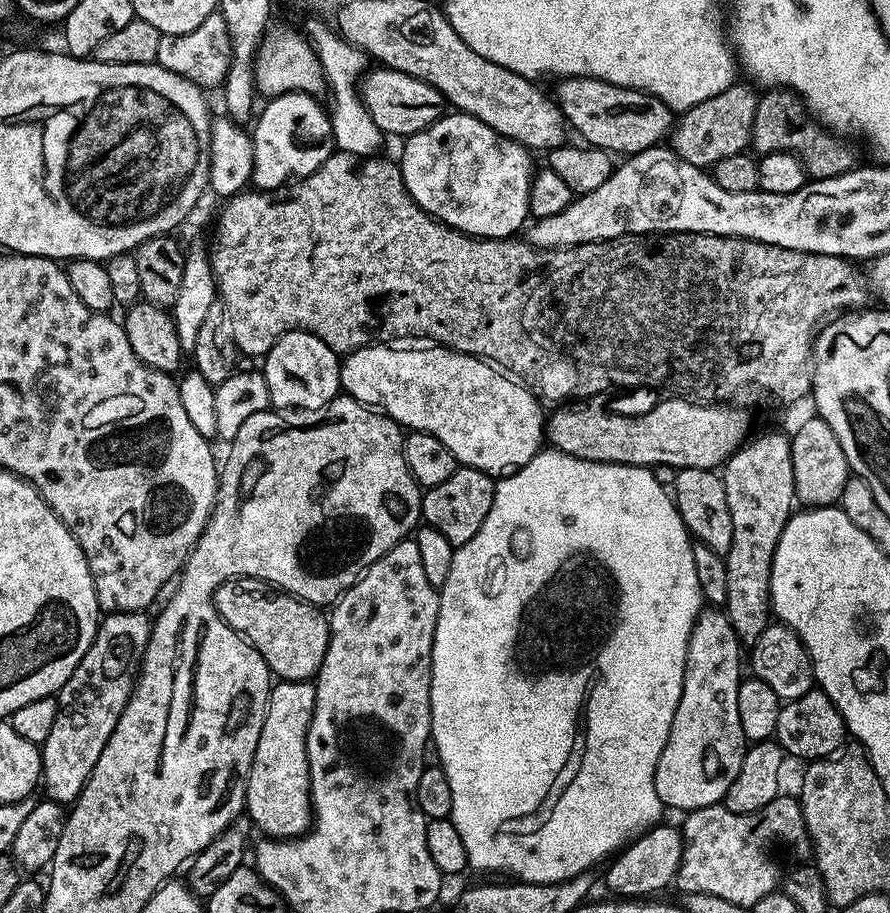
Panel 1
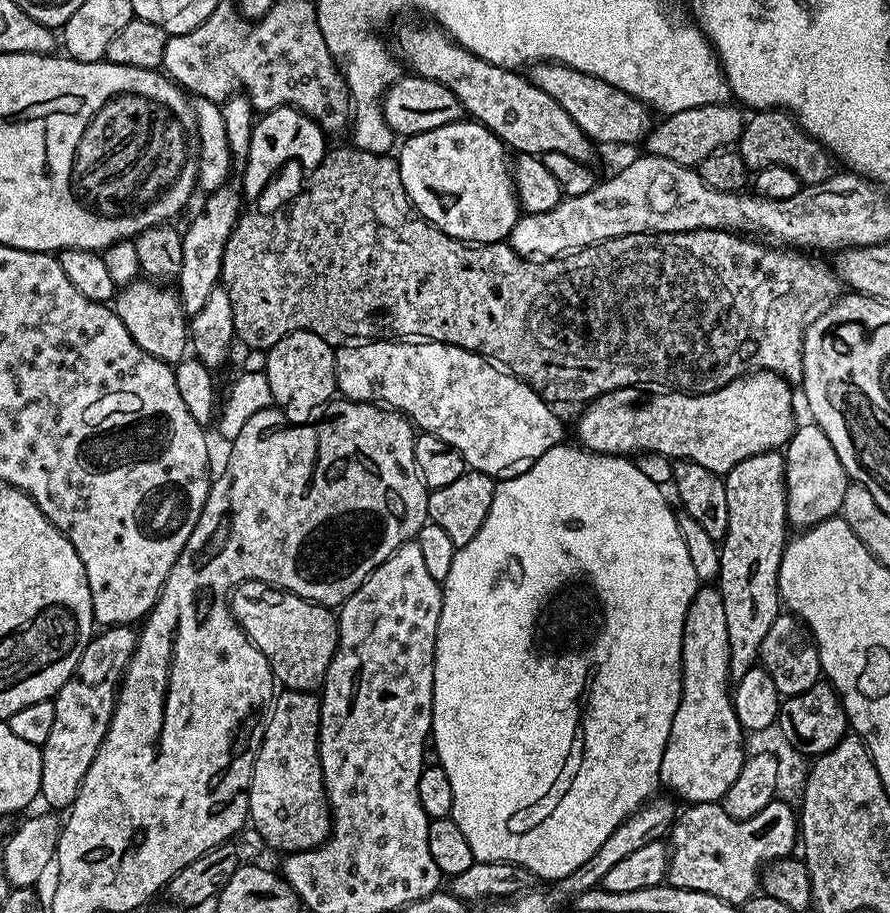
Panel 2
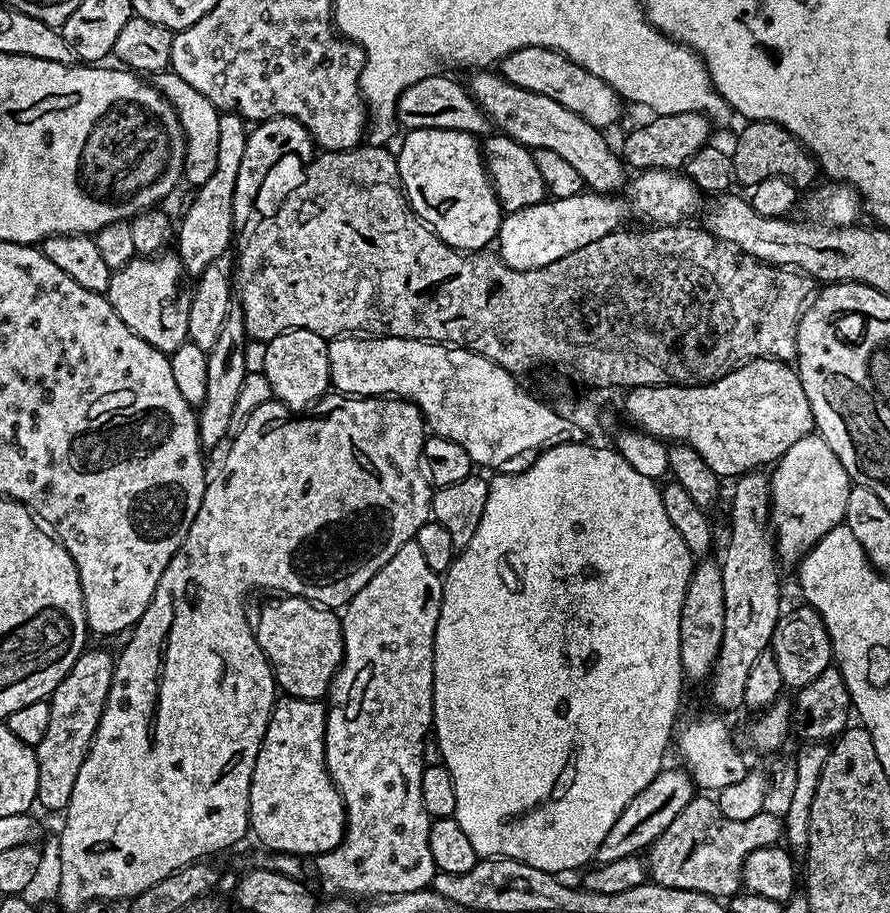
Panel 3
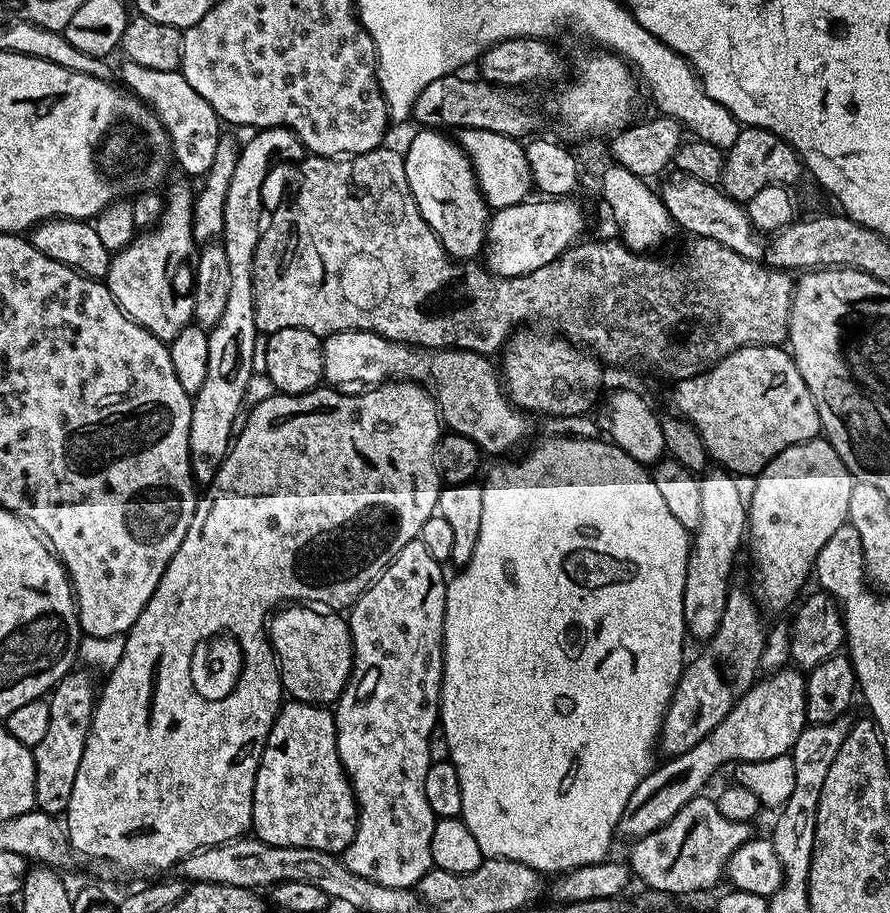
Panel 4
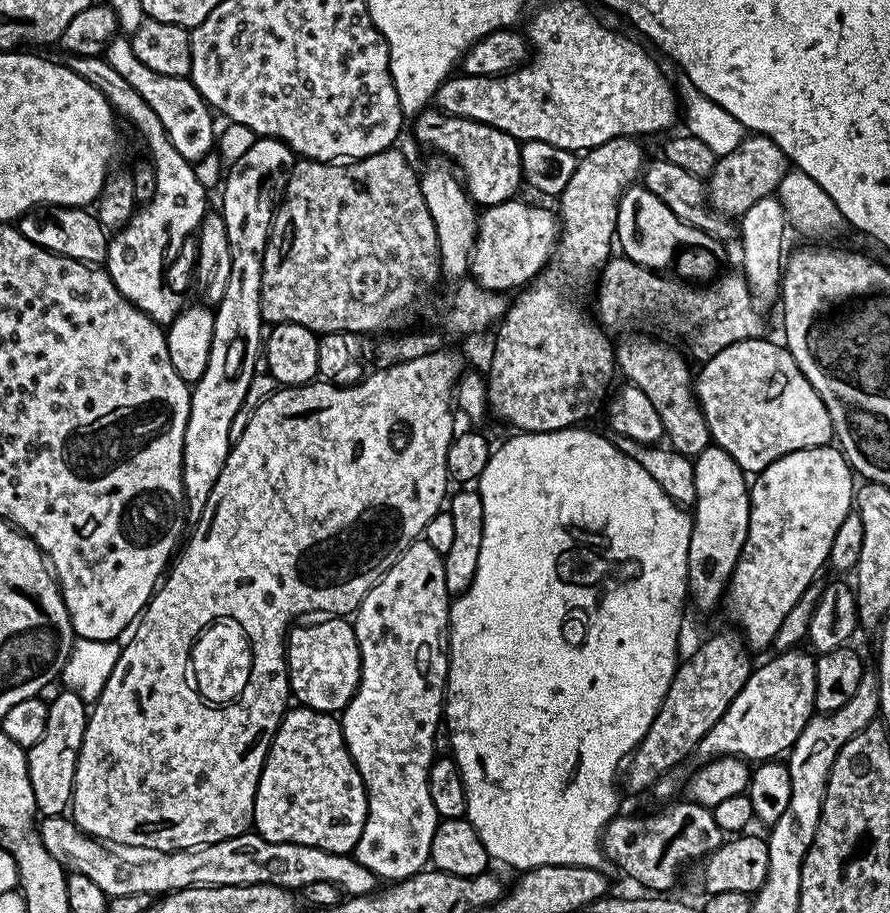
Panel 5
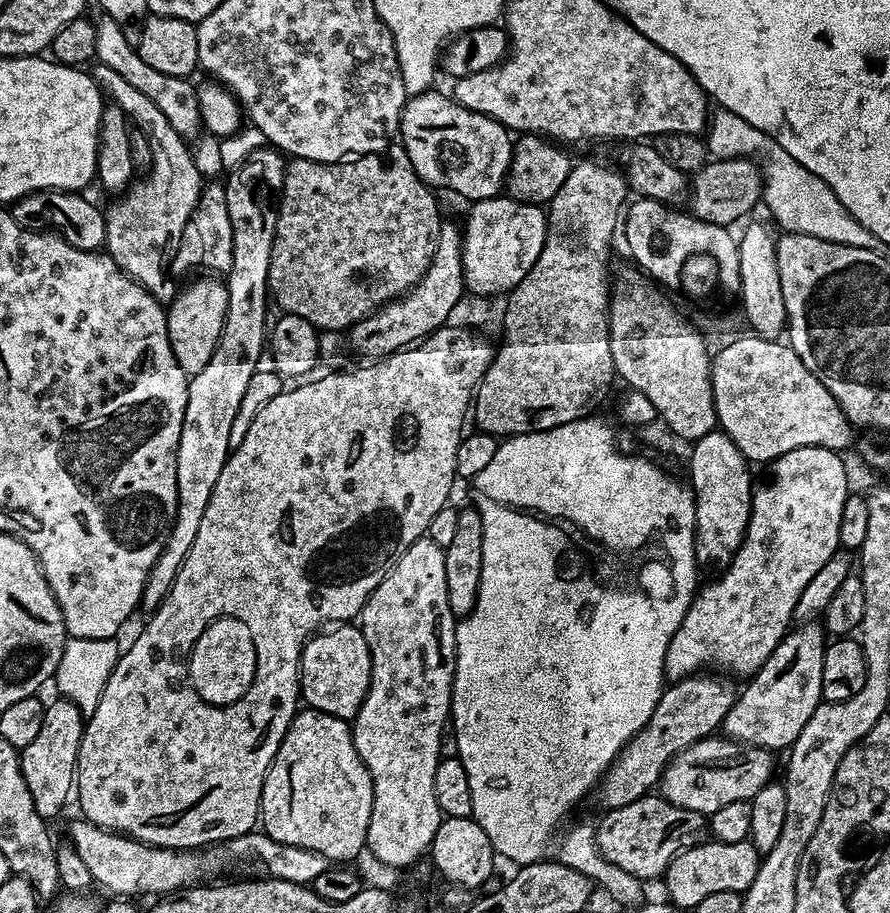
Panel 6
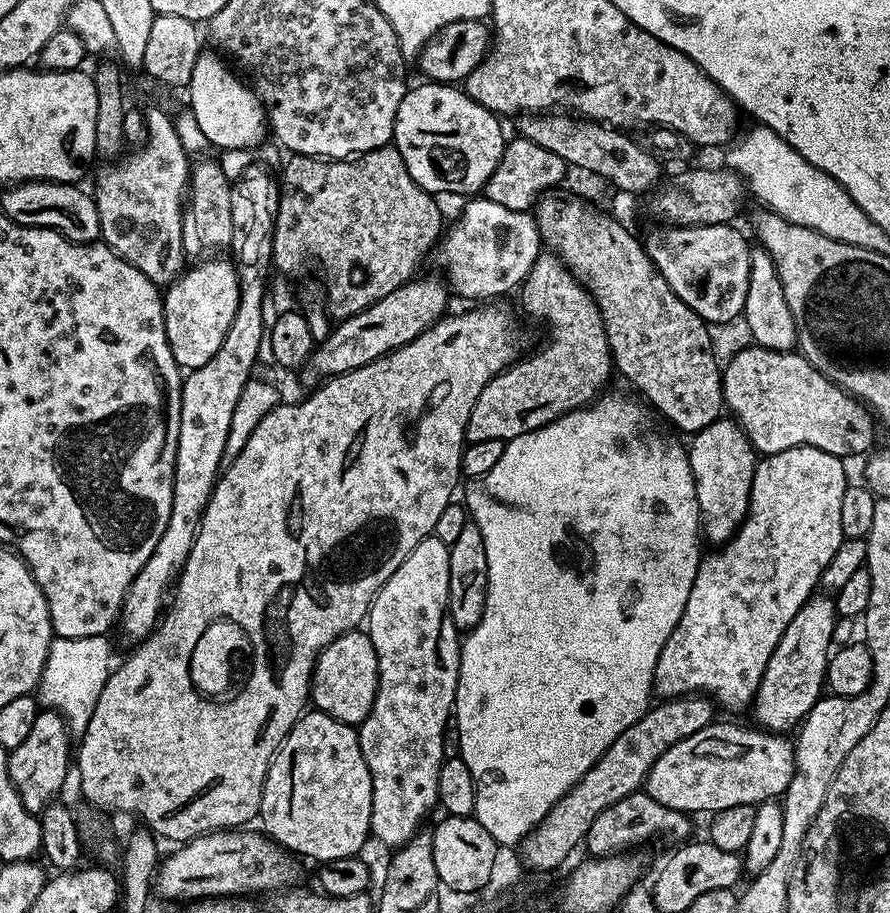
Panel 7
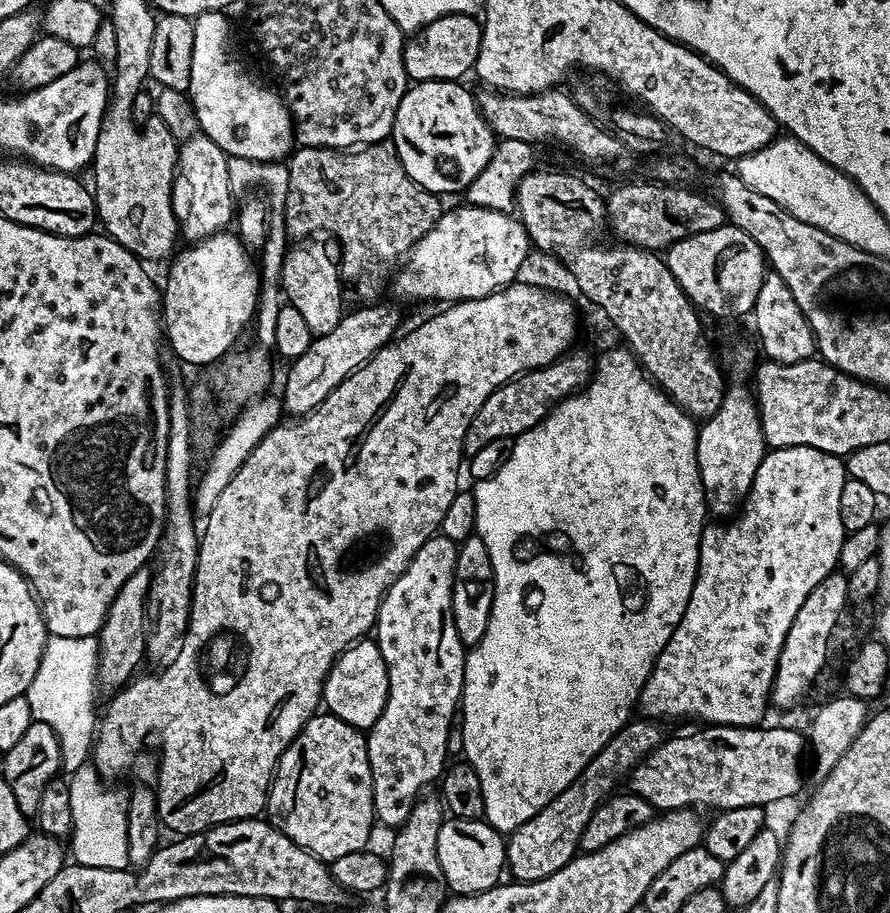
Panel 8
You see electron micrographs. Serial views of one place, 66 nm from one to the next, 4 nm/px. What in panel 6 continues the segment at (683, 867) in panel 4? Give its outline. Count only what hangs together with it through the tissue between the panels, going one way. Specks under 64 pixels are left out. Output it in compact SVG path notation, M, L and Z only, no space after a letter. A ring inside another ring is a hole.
M649 794L638 798L638 802L630 802L630 806L618 806L607 809L600 821L595 821L596 850L608 864L618 866L626 874L634 874L642 882L649 882L663 877L664 871L679 852L685 852L696 844L705 843L710 836L710 824L705 816L694 810L686 810L682 806L674 806L659 794Z

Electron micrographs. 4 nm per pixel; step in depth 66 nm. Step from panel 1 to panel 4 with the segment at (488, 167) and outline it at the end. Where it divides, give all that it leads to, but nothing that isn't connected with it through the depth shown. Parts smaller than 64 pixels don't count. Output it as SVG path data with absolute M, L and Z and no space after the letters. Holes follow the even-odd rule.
M420 130L409 142L408 152L403 153L406 182L410 182L422 218L426 218L445 252L457 262L468 262L471 256L485 251L490 209L480 193L471 160L448 136L440 130Z

